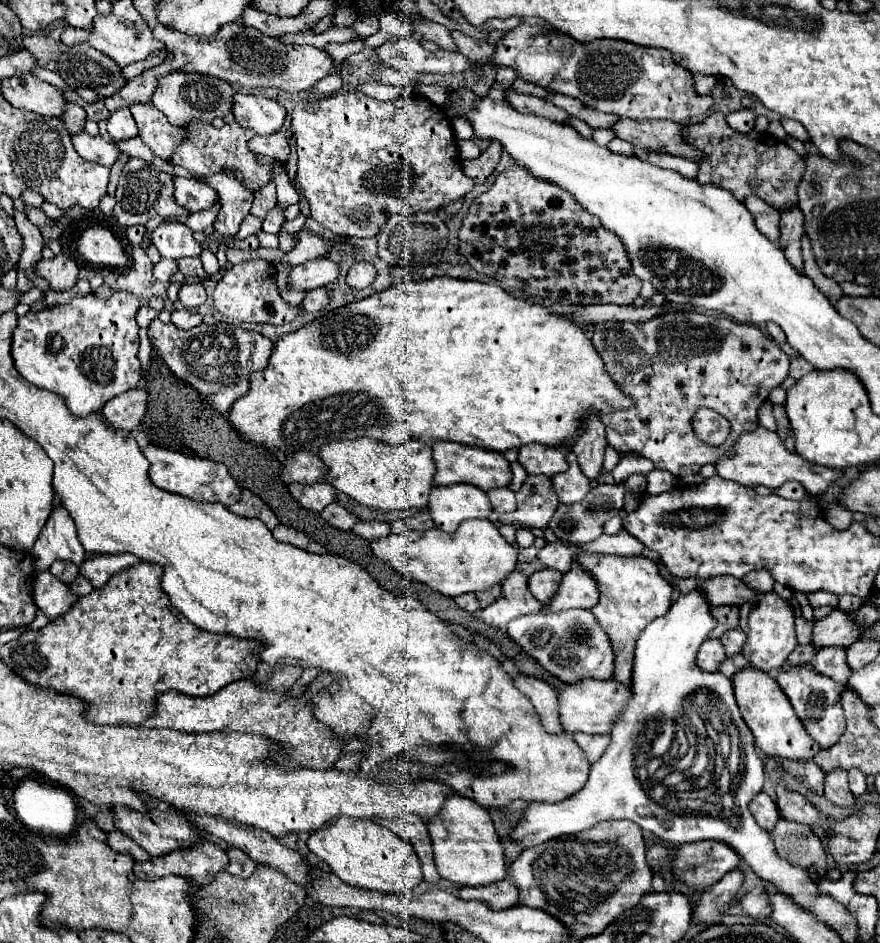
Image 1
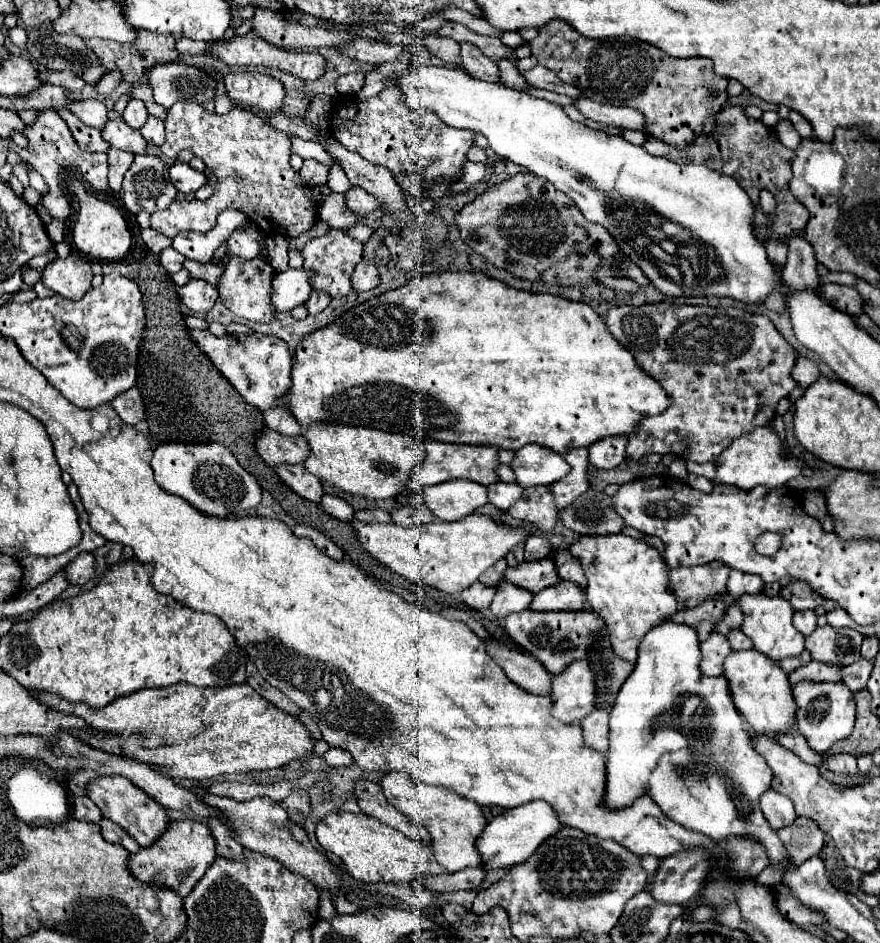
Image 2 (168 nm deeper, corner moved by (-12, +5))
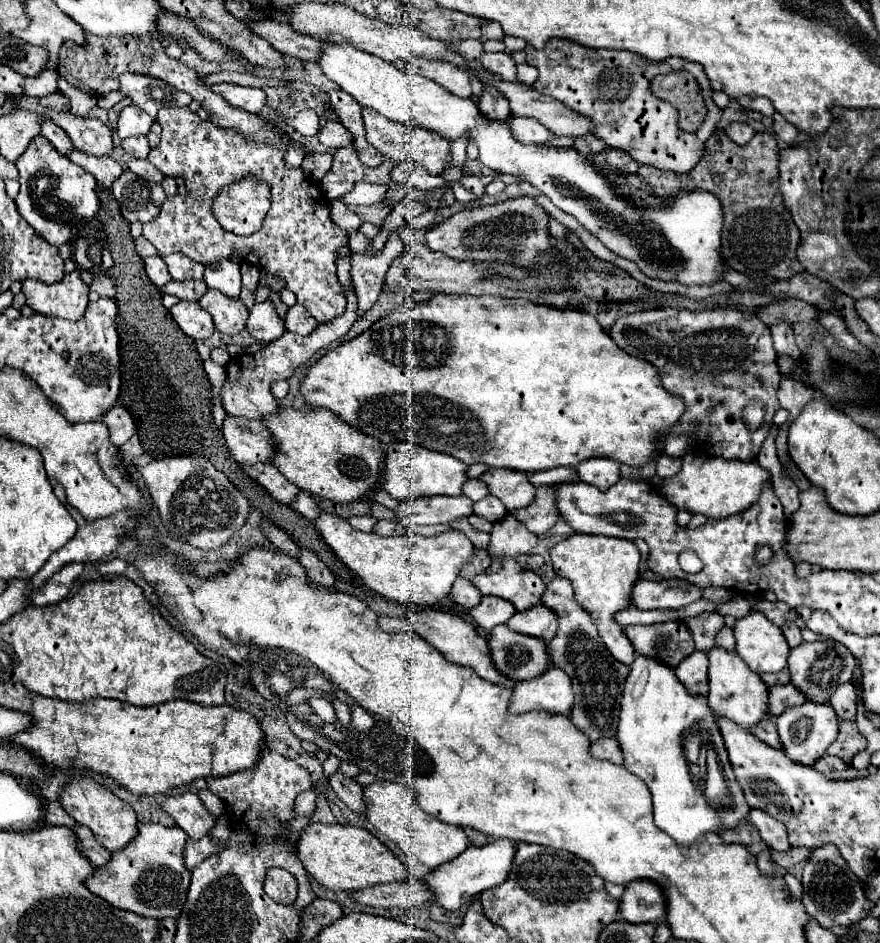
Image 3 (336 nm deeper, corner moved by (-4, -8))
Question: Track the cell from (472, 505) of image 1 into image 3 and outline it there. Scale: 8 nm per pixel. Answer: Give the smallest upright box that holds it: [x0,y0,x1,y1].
[396,496,474,528]

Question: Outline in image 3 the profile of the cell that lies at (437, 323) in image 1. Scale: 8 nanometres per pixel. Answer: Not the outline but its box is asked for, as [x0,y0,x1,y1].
[300,294,686,472]

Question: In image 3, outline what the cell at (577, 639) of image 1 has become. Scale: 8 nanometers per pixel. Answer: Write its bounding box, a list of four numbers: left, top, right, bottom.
[490,624,552,680]

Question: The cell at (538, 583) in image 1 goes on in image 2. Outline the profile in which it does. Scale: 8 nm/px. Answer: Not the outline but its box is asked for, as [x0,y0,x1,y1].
[504,557,558,593]

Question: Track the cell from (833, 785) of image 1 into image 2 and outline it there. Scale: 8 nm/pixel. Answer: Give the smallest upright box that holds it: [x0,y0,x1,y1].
[824,753,858,773]

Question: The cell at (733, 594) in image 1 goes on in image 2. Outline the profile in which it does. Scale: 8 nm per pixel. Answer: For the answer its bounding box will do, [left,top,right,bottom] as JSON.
[670,565,730,601]

